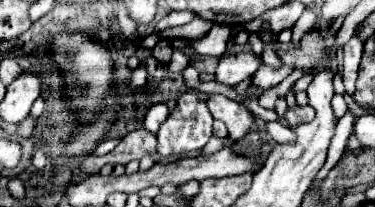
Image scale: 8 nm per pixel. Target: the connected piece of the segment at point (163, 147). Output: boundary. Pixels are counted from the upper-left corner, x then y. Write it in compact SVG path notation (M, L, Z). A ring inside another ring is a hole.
M187 90L179 96L173 112L157 132L157 152L161 156L193 154L213 136L211 126L213 116L205 100L201 100L193 90Z

